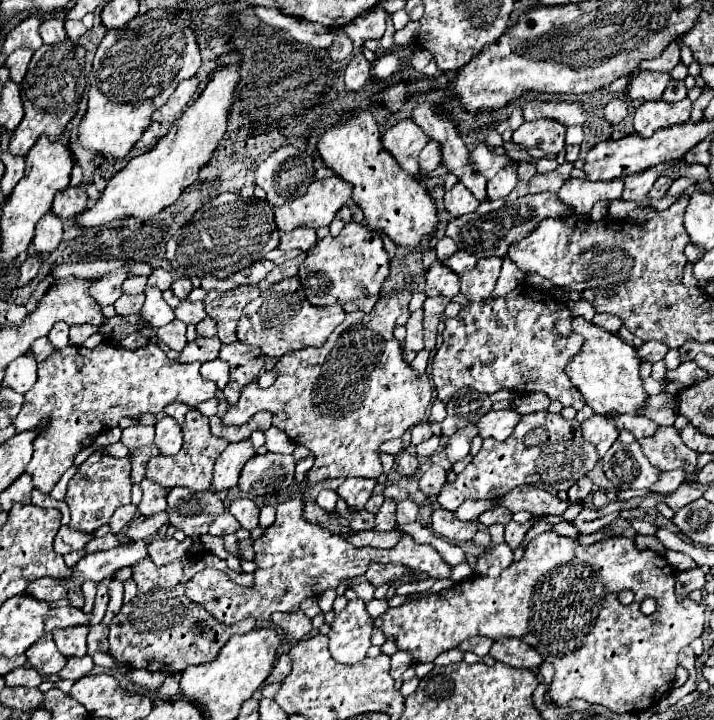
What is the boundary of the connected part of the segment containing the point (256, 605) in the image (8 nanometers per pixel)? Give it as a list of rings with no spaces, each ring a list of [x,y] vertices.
[[[290,497],[288,501],[282,501],[276,505],[276,519],[274,523],[262,533],[262,537],[254,539],[254,563],[258,563],[254,571],[254,585],[252,587],[242,587],[236,585],[234,581],[228,579],[226,573],[218,569],[204,569],[196,573],[188,583],[186,583],[186,595],[200,603],[208,613],[212,613],[216,619],[222,623],[236,623],[244,617],[254,617],[256,621],[266,621],[274,611],[284,611],[284,613],[296,613],[300,611],[300,603],[308,597],[318,597],[328,589],[336,589],[340,583],[350,583],[358,579],[360,575],[366,573],[366,567],[370,561],[378,563],[398,563],[416,571],[424,571],[432,577],[446,579],[450,577],[450,565],[440,557],[440,553],[430,547],[430,545],[418,545],[408,533],[394,529],[400,533],[400,541],[392,549],[376,549],[376,547],[352,547],[350,543],[342,541],[342,537],[330,533],[324,525],[312,523],[304,517],[304,501],[300,497]]]

